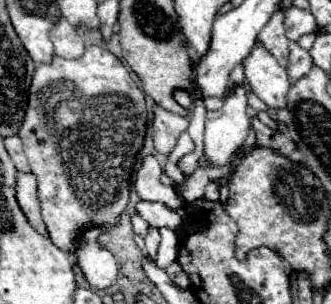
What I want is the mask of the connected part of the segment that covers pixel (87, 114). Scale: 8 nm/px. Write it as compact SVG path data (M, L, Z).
M89 45L79 59L63 59L63 57L57 57L55 55L51 63L37 65L35 75L33 75L33 83L31 83L31 89L29 89L29 107L27 107L25 119L23 119L21 129L19 129L19 137L23 141L23 149L25 149L25 155L29 159L29 167L31 167L31 171L37 177L37 195L39 195L39 203L41 203L41 217L45 221L47 235L49 235L49 239L51 239L51 243L55 247L59 247L65 253L73 251L75 249L75 243L79 239L79 231L83 231L83 227L87 227L87 223L99 223L101 227L107 227L107 225L115 223L115 219L117 219L119 213L125 211L127 201L129 201L131 167L133 167L133 161L135 161L137 151L143 145L145 129L147 129L147 107L145 107L143 93L137 87L137 83L133 81L129 69L107 47Z

